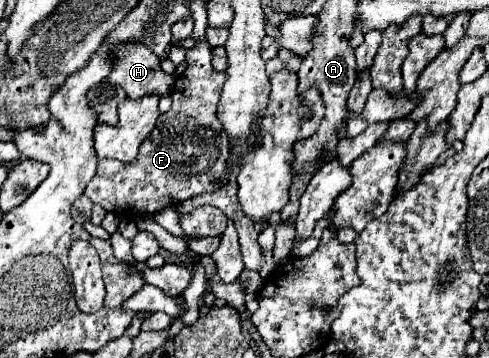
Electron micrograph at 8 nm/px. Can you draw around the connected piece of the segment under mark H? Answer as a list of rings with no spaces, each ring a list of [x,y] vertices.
[[[127,44],[125,48],[117,48],[117,56],[119,56],[119,60],[117,60],[113,72],[107,76],[107,80],[113,84],[119,84],[127,92],[127,98],[139,100],[141,96],[165,96],[171,92],[173,76],[163,72],[161,60],[153,52],[149,52],[149,48],[143,48],[137,44]]]

